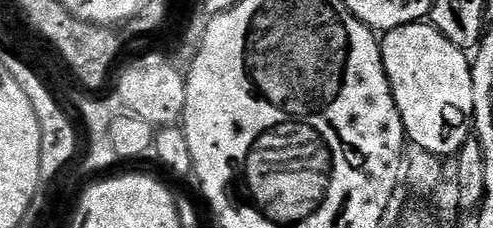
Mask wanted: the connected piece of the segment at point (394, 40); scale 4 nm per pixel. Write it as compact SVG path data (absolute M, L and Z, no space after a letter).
M432 23L404 25L388 30L380 38L381 58L399 115L403 119L405 136L413 141L418 150L440 159L453 159L461 148L471 140L471 122L475 107L473 90L473 66L471 57L451 39L447 39Z

